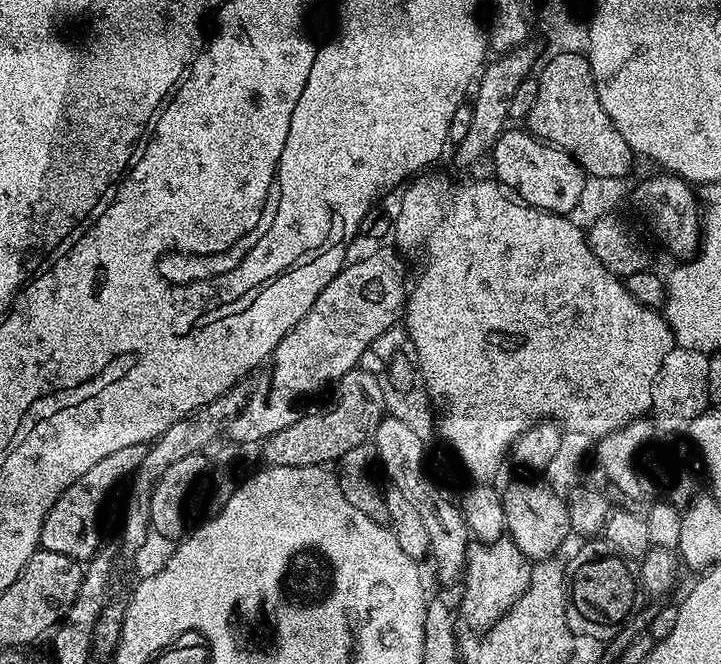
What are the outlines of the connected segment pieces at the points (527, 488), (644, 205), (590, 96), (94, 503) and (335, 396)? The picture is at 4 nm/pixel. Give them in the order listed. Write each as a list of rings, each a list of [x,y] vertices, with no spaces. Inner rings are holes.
[[[520,480],[508,489],[503,489],[502,499],[507,539],[516,543],[529,562],[553,559],[557,555],[556,551],[563,546],[564,539],[570,536],[572,523],[568,517],[569,503],[547,482],[535,484],[532,480]]]
[[[659,174],[644,180],[636,189],[630,192],[630,203],[640,211],[642,219],[648,223],[648,228],[668,247],[677,261],[692,259],[700,250],[702,235],[702,216],[698,211],[698,196],[693,185],[678,176]]]
[[[560,53],[549,55],[547,61],[548,65],[538,73],[538,98],[526,121],[527,131],[571,154],[589,176],[625,179],[634,153],[598,102],[587,55]]]
[[[143,444],[126,446],[125,449],[118,450],[117,453],[110,454],[102,462],[98,462],[98,466],[92,466],[78,482],[71,484],[67,491],[61,494],[50,514],[46,514],[46,522],[40,535],[40,548],[54,554],[66,554],[70,559],[81,562],[87,562],[97,555],[100,524],[96,521],[96,515],[99,514],[104,499],[138,470],[142,458],[146,458],[147,453],[148,448]]]
[[[357,366],[342,374],[342,378],[335,381],[331,392],[332,397],[325,408],[308,412],[305,416],[304,413],[297,415],[296,421],[286,426],[286,430],[278,430],[278,434],[263,441],[263,463],[267,467],[328,466],[340,461],[348,451],[354,450],[354,446],[362,446],[373,439],[376,427],[386,415],[386,388],[381,377],[379,380],[374,373],[367,372],[364,366]]]

